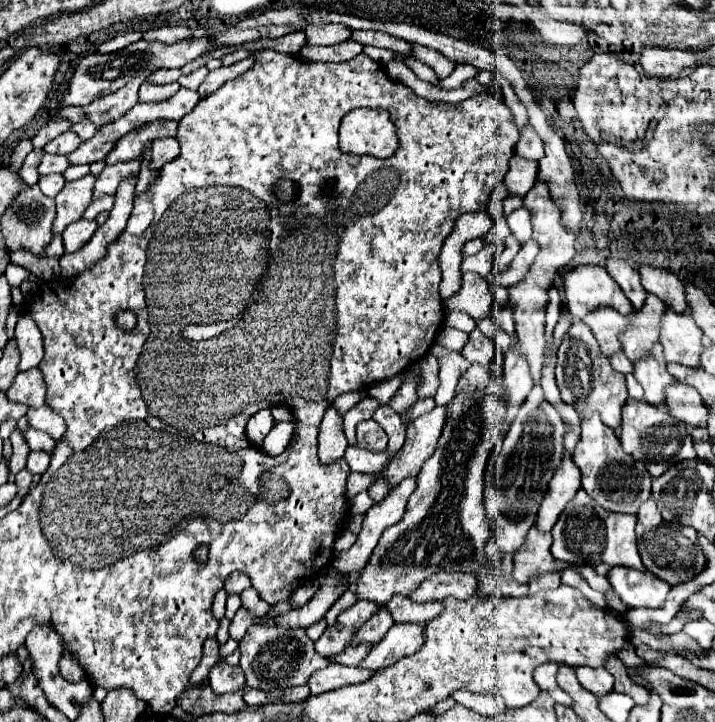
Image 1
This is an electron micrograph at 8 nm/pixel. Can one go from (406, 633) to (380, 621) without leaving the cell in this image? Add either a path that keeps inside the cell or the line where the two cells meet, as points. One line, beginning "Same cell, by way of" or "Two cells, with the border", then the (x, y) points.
Two cells, with the border (374, 645), (377, 645), (385, 637), (385, 634), (387, 634), (387, 632), (396, 623)

